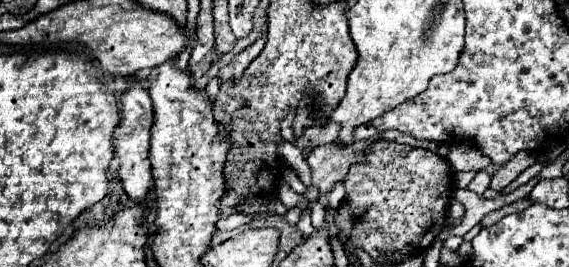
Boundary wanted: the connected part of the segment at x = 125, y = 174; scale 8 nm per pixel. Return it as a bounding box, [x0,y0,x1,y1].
[114,83,154,203]

